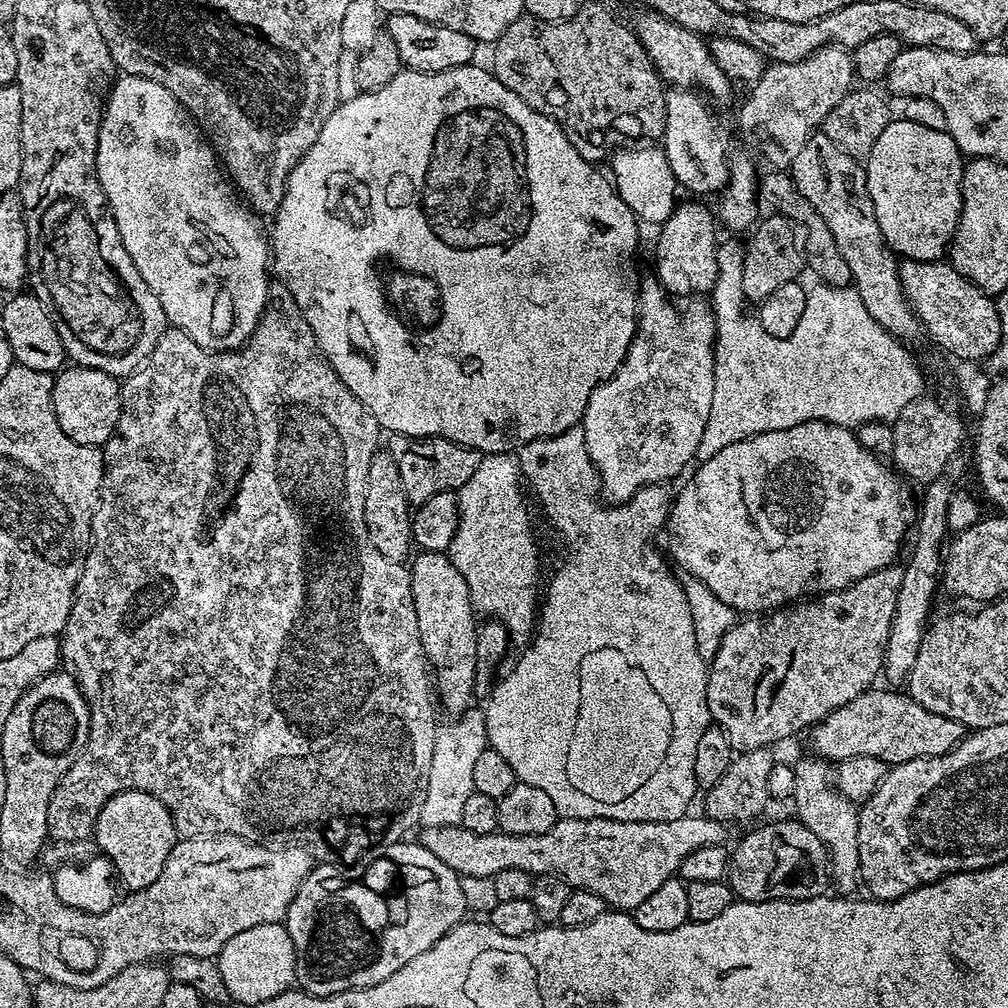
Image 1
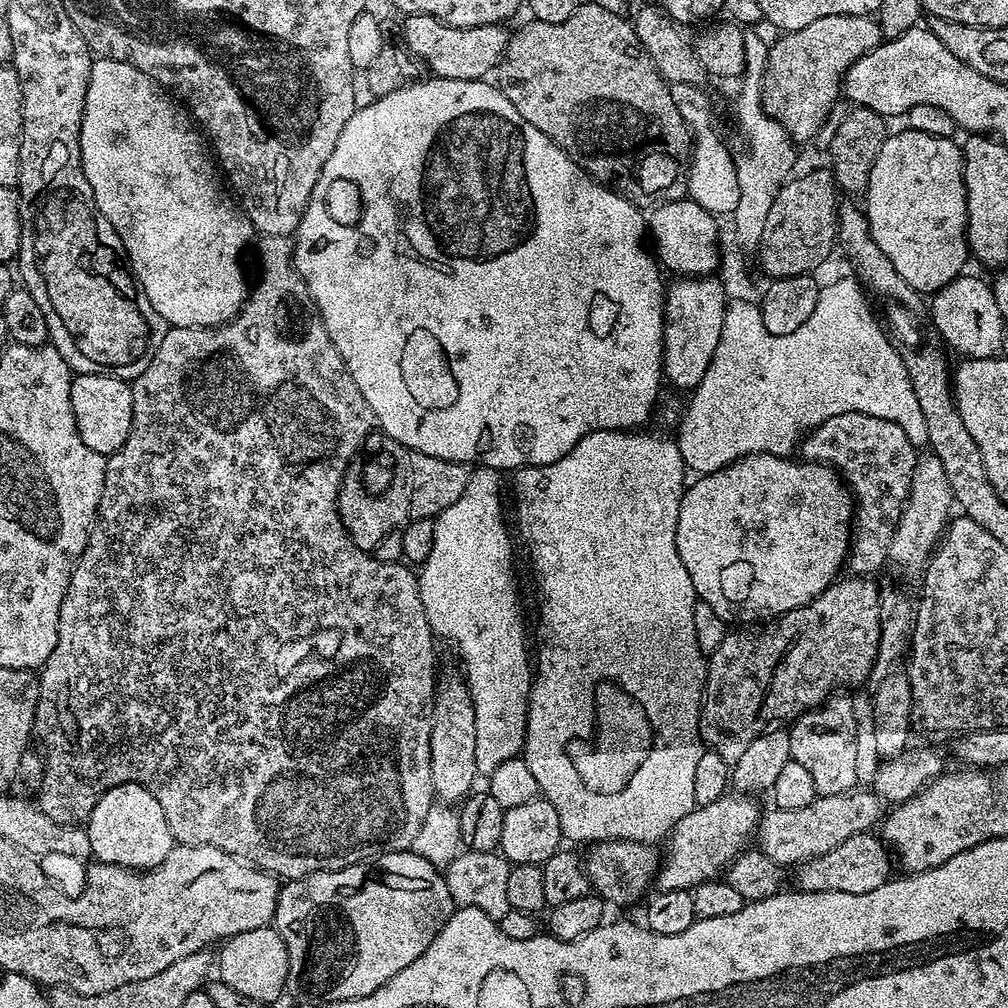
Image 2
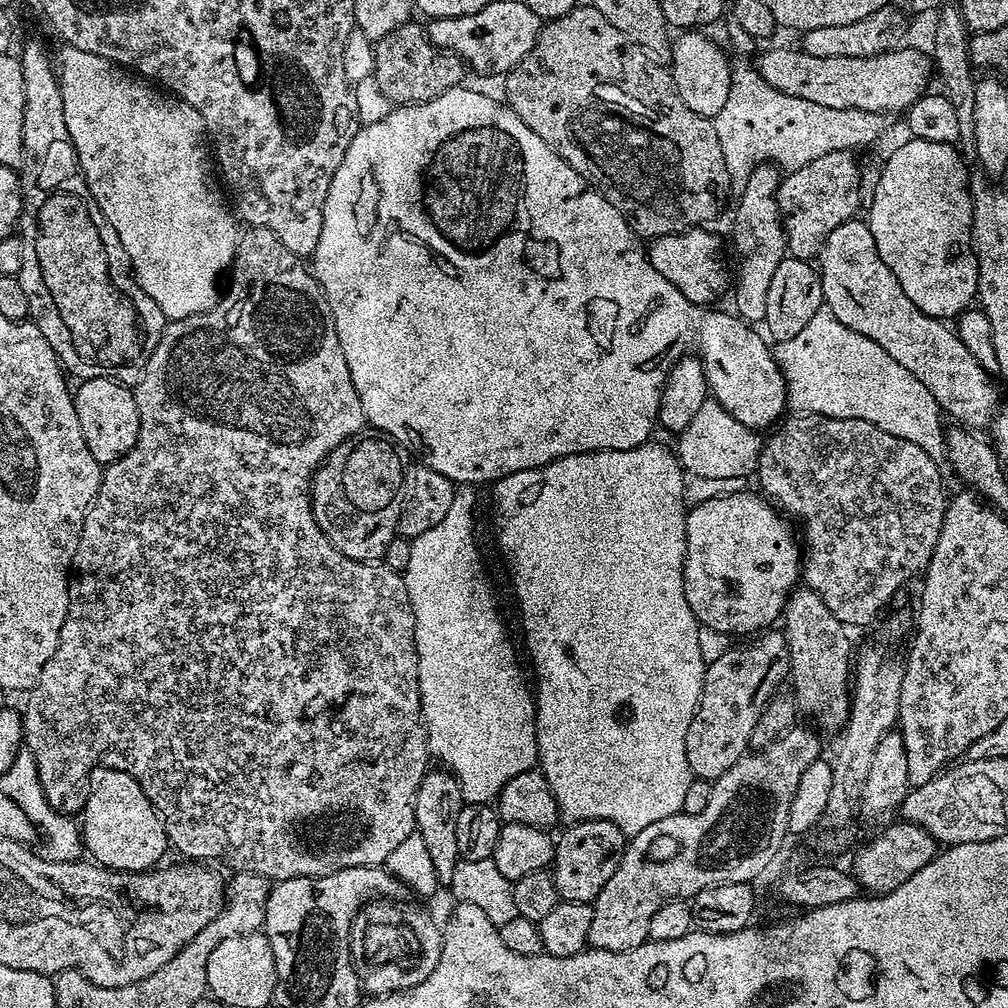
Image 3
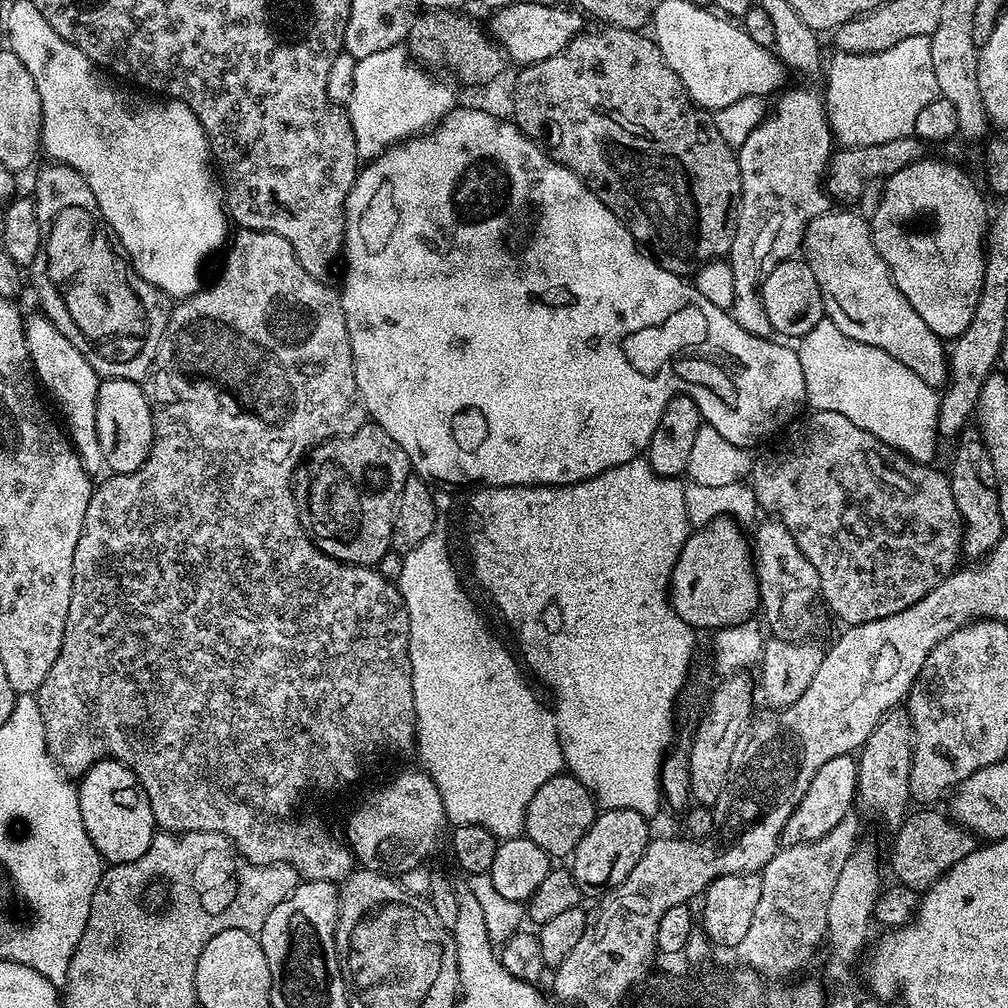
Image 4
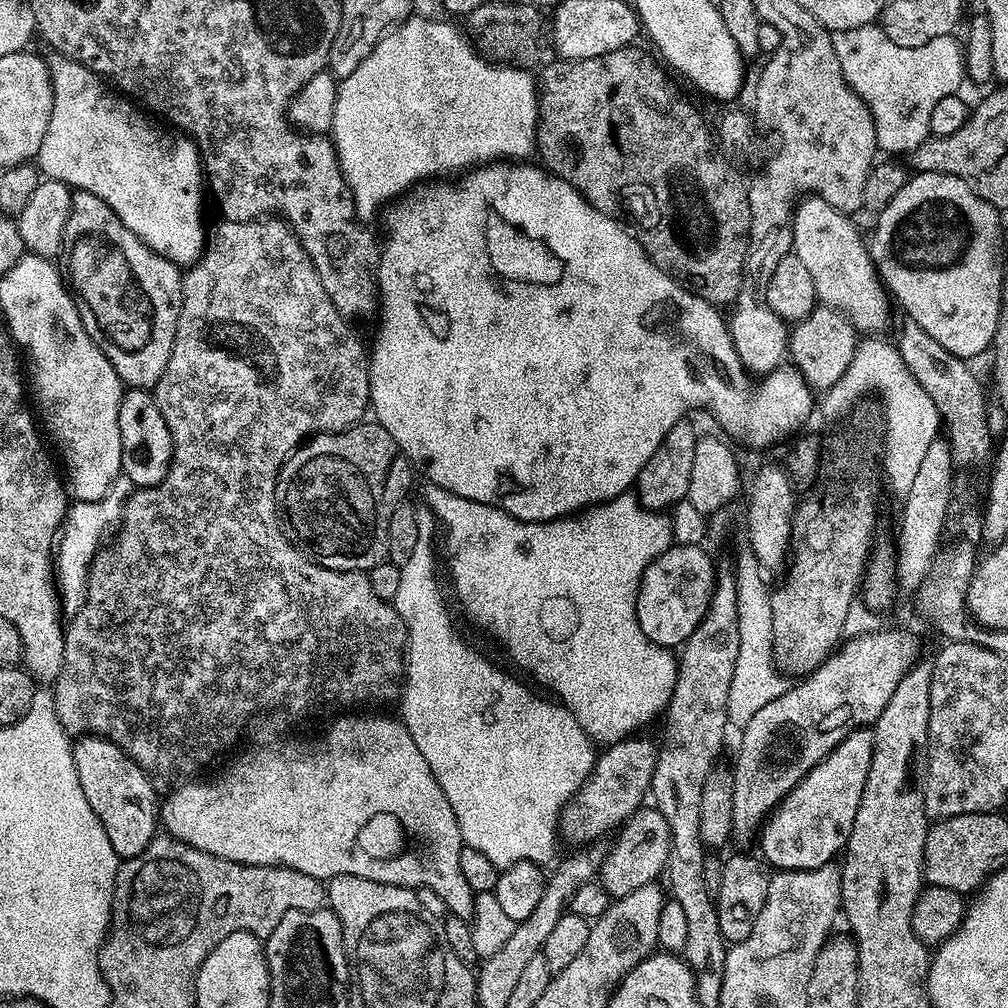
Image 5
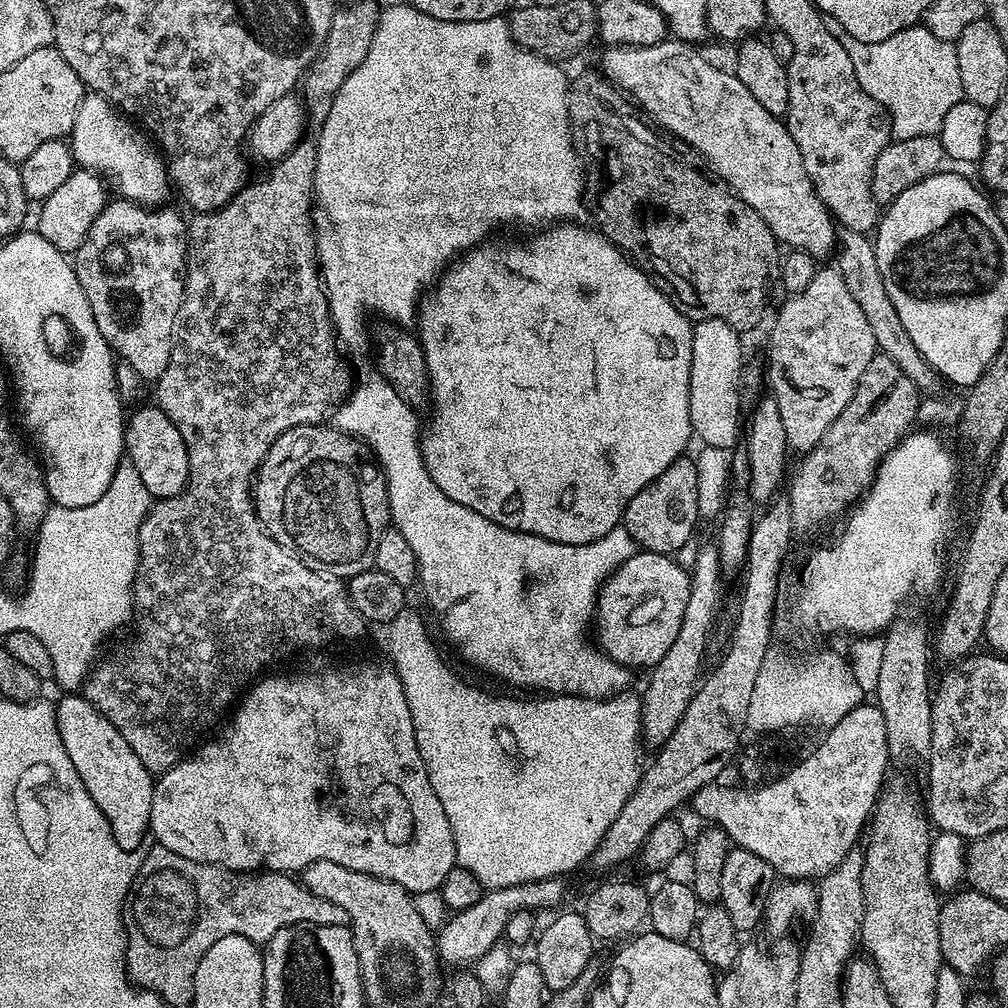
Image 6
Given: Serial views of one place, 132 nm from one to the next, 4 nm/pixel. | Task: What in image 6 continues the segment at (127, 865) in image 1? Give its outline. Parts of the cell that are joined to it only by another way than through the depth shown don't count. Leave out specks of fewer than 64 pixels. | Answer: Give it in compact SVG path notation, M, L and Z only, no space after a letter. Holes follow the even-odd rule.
M83 694L61 697L60 701L55 701L54 707L62 746L66 746L66 754L70 754L70 762L74 762L78 778L82 778L82 786L90 790L90 798L98 802L98 810L102 810L106 822L110 822L118 846L127 852L136 852L144 836L146 840L150 832L153 773L142 766L138 754L130 750L130 742L114 730L112 723Z

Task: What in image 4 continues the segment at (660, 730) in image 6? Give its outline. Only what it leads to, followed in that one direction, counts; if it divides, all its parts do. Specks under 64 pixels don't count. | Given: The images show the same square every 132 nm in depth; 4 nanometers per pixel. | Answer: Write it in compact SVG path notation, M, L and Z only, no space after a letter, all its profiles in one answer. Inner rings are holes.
M561 774L542 782L526 806L523 835L534 841L553 858L571 857L582 834L590 830L598 815L598 801L577 776Z

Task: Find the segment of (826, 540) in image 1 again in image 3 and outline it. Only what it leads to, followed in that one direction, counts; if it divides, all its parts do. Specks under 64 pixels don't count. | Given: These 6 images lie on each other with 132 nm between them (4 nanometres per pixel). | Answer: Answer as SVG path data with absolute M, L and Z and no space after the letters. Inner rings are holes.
M753 492L712 496L706 502L691 505L685 518L686 602L690 602L690 610L701 626L722 630L732 638L744 638L775 625L772 623L781 619L789 595L802 576L802 544L797 533L792 533L789 521L763 495Z

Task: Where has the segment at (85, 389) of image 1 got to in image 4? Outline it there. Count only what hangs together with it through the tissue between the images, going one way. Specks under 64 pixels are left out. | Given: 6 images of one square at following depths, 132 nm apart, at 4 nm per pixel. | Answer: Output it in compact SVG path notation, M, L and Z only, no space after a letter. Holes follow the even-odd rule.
M101 379L96 421L98 446L102 446L104 468L118 476L137 472L152 449L152 411L143 387L134 380Z

